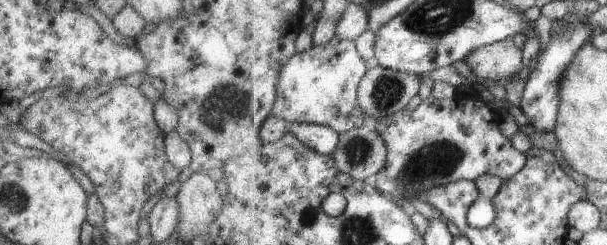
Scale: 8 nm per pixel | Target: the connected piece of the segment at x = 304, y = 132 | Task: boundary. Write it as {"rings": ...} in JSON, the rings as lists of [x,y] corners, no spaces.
{"rings":[[[294,122],[291,132],[296,134],[304,144],[326,156],[334,155],[341,142],[339,132],[322,124],[296,124]]]}

